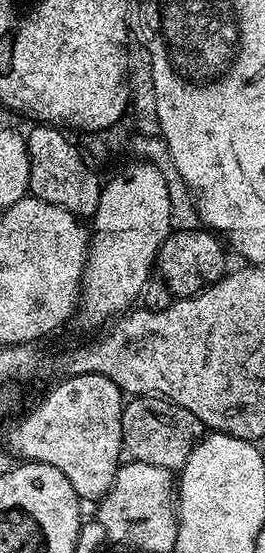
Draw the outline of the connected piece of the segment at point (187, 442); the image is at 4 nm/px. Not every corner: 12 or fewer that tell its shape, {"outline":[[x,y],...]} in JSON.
{"outline":[[157,395],[122,407],[133,460],[181,470],[204,436],[192,411]]}

